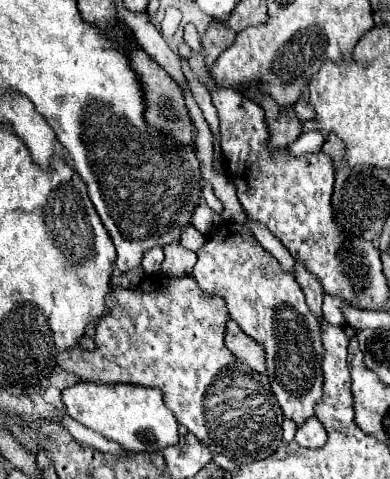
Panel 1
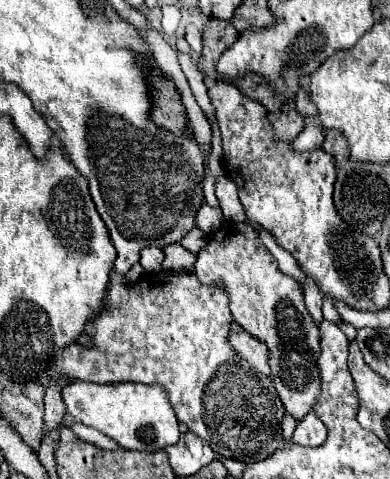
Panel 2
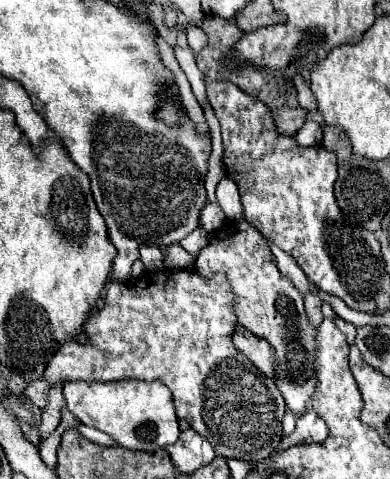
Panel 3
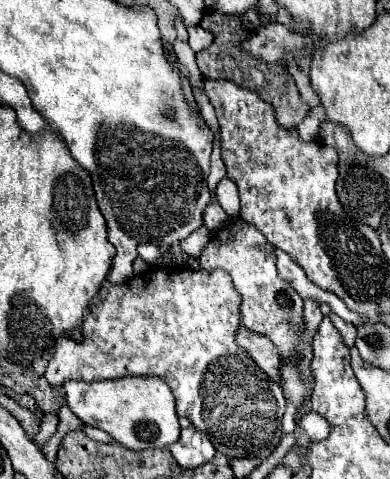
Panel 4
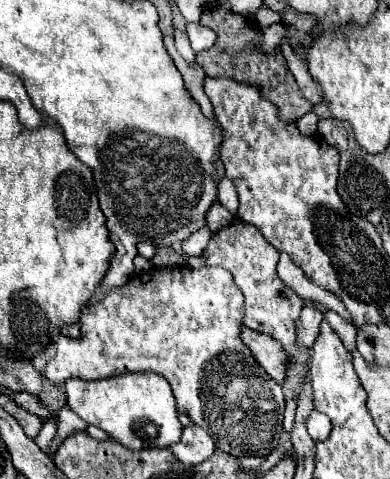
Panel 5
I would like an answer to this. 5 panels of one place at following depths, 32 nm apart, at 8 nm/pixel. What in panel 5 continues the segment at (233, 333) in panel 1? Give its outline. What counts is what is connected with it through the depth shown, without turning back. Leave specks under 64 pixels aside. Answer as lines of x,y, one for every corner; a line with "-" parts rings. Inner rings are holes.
242,328
240,340
244,346
250,348
252,356
256,362
268,372
270,378
274,378
278,384
284,382
284,368
286,368
286,358
282,354
282,348
270,338
260,332
252,332
250,328

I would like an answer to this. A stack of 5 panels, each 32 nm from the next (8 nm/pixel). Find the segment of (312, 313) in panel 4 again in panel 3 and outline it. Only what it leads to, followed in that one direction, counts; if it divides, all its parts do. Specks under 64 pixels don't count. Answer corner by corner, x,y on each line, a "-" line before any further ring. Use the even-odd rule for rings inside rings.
306,292
304,296
304,306
306,306
306,312
308,312
308,318
312,320
312,326
318,326
324,316
320,312
320,306
322,306
322,300
318,296
318,292

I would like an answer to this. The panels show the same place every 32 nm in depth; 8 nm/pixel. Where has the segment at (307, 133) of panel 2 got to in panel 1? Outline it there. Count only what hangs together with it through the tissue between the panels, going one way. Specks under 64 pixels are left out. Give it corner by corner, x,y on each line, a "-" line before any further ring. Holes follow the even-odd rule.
316,130
312,132
304,132
294,144
288,146
288,152
292,156
304,156
304,154
314,154
314,152
320,152
322,150
322,144
324,144
324,136

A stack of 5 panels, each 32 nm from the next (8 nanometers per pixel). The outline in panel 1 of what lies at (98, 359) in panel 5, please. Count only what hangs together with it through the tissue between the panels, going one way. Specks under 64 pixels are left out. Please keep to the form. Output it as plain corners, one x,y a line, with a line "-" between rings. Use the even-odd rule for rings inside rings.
156,274
156,276
146,276
136,288
132,290
124,290
122,286
114,286
112,296
118,304
118,310
112,310
104,316
104,320
100,320
100,324
96,326
96,350
88,352
88,350
80,350
80,348
72,348
72,352
68,352
64,356
64,360
60,362
60,368
78,374
82,380
90,380
90,382
104,382
104,384
114,384
114,382
128,382
128,384
138,384
138,386
146,386
146,388
160,388
164,394
164,402
166,406
172,410
174,418
178,420
178,424
186,426
190,434
194,434
200,442
204,442
212,452
224,454
234,462
248,462
248,460
264,460
264,456
270,456
272,452
276,452
276,448
282,444
282,412
280,406
276,404
276,398
272,396
272,388
268,384
268,378
264,374
252,372
246,364
240,364
240,360
236,360
228,348
224,348
224,328
226,322
230,320
226,308
224,308
224,300
218,298
210,298
204,296
204,292
200,292
196,280
192,280
192,276
182,276
182,278
170,278
164,274

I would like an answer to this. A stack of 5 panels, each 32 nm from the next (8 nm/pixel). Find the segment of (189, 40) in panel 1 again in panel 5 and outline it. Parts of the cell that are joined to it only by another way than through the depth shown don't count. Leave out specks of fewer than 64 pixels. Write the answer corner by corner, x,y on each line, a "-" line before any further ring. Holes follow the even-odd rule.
186,24
186,32
194,52
206,50
216,42
216,34
210,28
204,28
202,24

